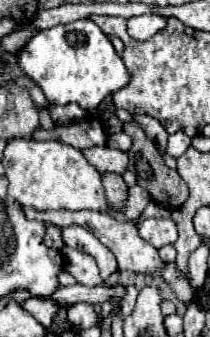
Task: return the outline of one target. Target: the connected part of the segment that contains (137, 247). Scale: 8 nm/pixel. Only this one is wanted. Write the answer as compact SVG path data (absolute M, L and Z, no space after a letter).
M151 201L145 208L143 213L137 217L137 219L115 219L111 217L109 213L101 213L101 211L37 211L33 207L21 207L21 211L25 213L27 219L37 219L37 221L43 221L45 225L57 225L57 227L69 227L69 225L79 225L79 227L87 227L91 229L91 233L105 245L113 251L113 255L117 257L117 273L125 271L125 269L131 269L135 273L149 273L153 277L163 277L171 287L173 291L177 293L177 299L183 301L185 305L191 305L193 303L193 289L189 285L189 281L185 281L185 277L181 277L181 273L175 269L175 263L169 263L169 265L163 265L161 259L159 259L159 253L155 253L155 249L145 243L141 237L139 237L139 231L137 231L137 225L139 221L147 219L149 217L156 218L170 218L171 211L157 205L155 201Z

